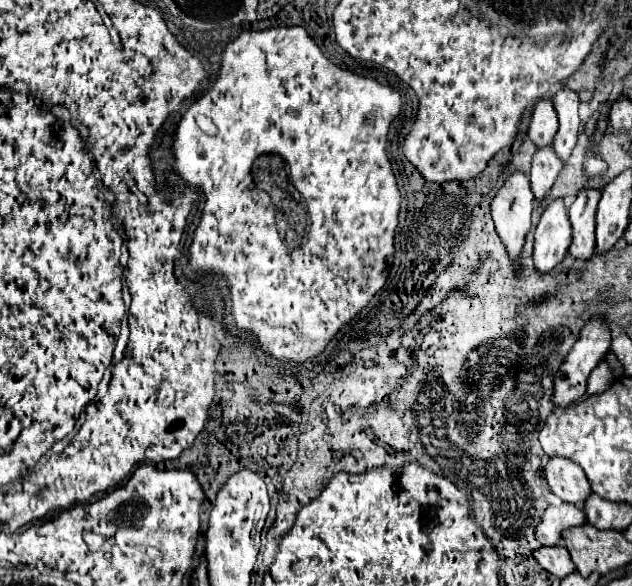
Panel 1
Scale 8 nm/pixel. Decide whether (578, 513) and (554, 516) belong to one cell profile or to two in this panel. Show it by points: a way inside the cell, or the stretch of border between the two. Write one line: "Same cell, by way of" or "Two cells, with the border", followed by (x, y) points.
Same cell, by way of (566, 519)

